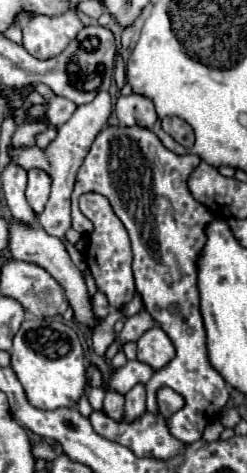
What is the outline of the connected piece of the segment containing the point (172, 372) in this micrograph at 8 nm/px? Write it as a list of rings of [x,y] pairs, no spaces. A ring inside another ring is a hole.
[[[106,126],[92,142],[84,164],[76,174],[72,192],[74,230],[84,236],[92,232],[92,224],[78,208],[78,198],[86,192],[100,192],[110,200],[116,216],[130,234],[136,292],[142,296],[144,308],[170,336],[176,348],[176,356],[146,384],[146,410],[156,414],[156,392],[162,386],[170,386],[182,394],[186,398],[186,406],[170,416],[168,426],[170,432],[186,444],[200,440],[206,424],[212,416],[218,416],[228,402],[224,378],[210,366],[208,354],[204,352],[204,326],[198,308],[198,256],[206,244],[206,226],[214,220],[212,212],[204,204],[196,202],[186,186],[190,172],[198,164],[200,158],[194,154],[180,156],[170,152],[148,128]]]

